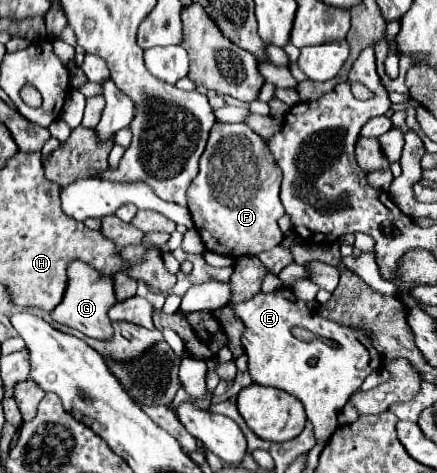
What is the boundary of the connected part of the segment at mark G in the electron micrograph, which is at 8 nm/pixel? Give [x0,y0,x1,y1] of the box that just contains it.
[52,260,116,340]

